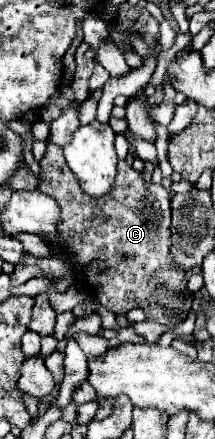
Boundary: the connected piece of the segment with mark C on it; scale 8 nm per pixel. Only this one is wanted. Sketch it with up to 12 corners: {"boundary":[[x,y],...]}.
{"boundary":[[47,146],[41,192],[61,206],[75,276],[101,306],[187,316],[169,264],[169,192],[119,162],[91,198]]}

